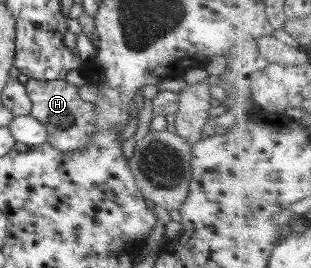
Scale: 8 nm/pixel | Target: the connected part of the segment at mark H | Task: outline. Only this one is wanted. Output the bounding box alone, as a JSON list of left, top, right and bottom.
[24,79,94,152]

